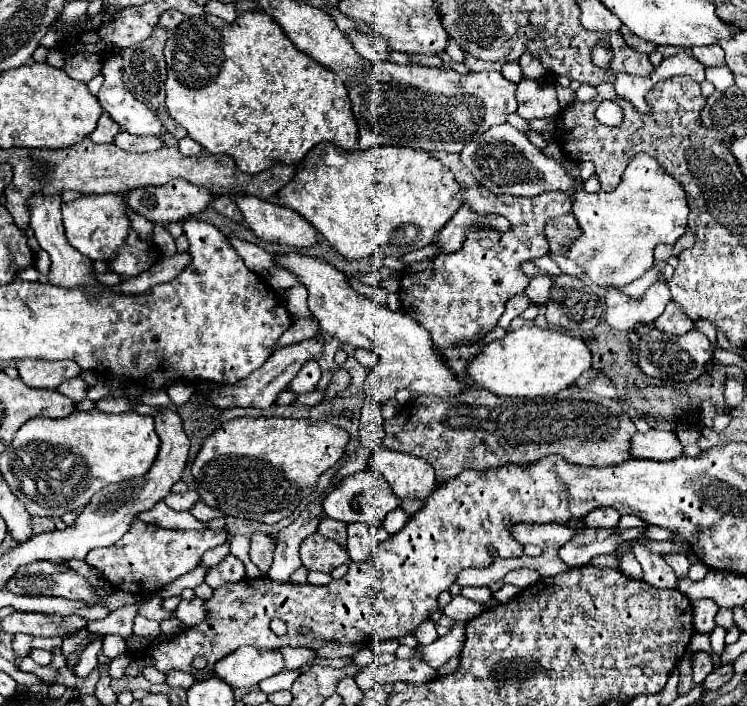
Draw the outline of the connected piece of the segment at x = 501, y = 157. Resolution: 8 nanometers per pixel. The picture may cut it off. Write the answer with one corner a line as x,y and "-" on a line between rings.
509,123
493,127
479,139
469,141
461,151
461,161
467,165
479,185
497,195
505,193
515,197
537,197
549,191
571,195
571,191
579,187
579,181
573,179
559,161
543,155
541,149
537,149
521,131
517,131

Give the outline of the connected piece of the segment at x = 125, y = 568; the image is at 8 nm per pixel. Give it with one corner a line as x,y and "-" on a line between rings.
137,519
131,523
129,531
115,545
93,549
85,557
85,563
99,569
115,589
137,593
137,595
147,595
151,591
161,589
165,583
171,583
177,577
193,571
199,565
201,555
207,549
217,547
225,541
227,541
225,531
215,533
211,529
203,529
203,531
163,529
163,527
143,523

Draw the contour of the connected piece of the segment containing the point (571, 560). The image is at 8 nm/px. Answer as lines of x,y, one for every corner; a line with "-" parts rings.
630,528
619,533
612,533
603,541
593,538
587,540
586,529
578,533
558,551
558,556
571,569
588,564
595,556
611,554
621,541
627,539
640,539
646,532
644,528

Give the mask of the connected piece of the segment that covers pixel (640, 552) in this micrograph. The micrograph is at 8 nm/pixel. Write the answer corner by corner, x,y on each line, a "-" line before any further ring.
633,543
633,555
637,557
637,561
641,561
641,567
645,571
643,579
647,583
651,583
653,587
677,587
677,577
675,571
665,563
665,559
657,553
649,553
647,549
643,549
641,545

